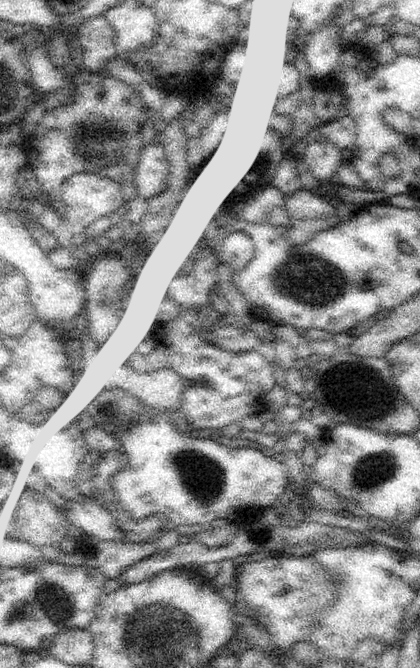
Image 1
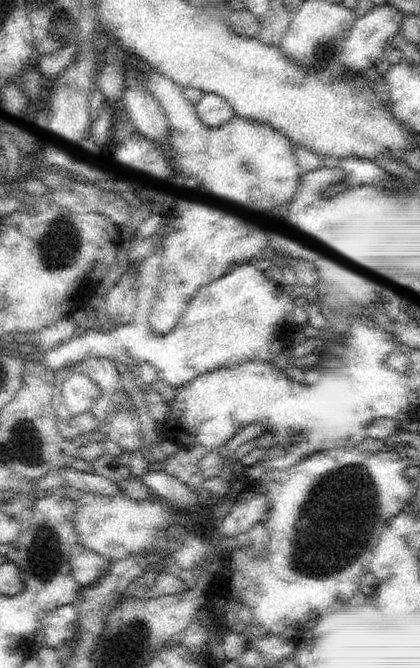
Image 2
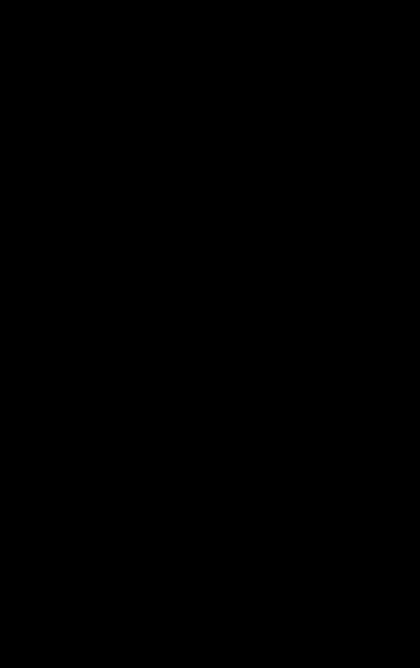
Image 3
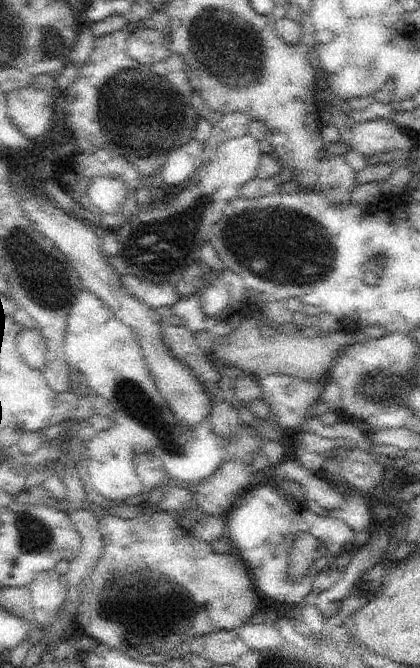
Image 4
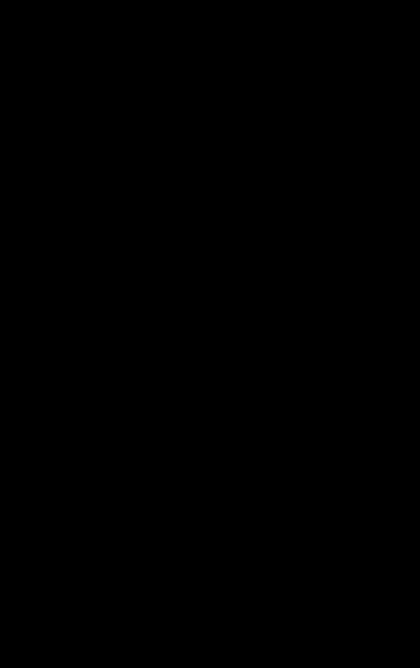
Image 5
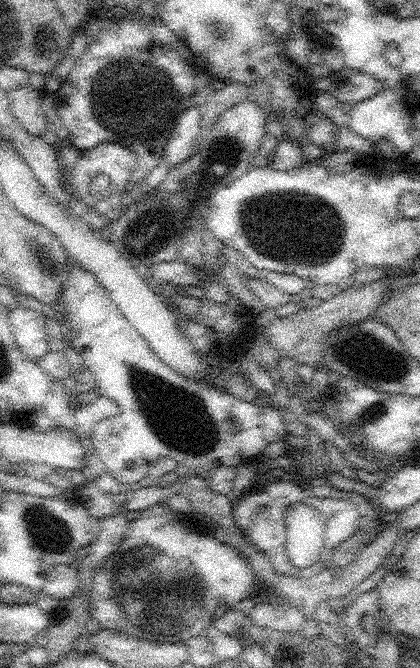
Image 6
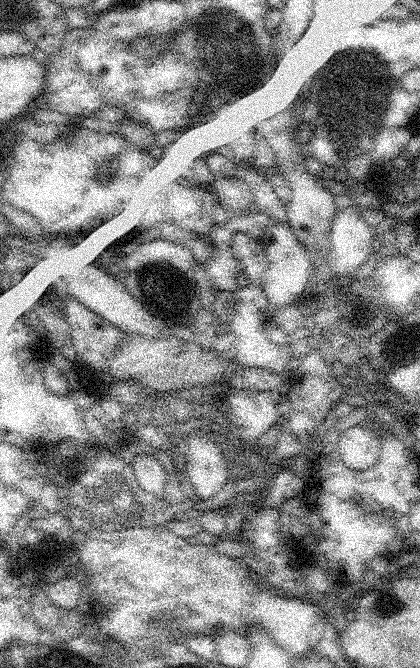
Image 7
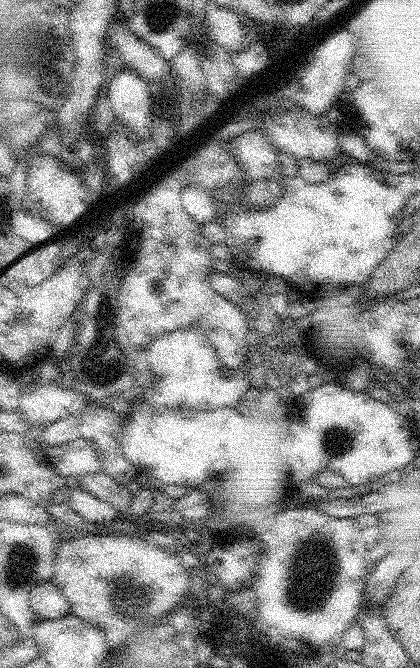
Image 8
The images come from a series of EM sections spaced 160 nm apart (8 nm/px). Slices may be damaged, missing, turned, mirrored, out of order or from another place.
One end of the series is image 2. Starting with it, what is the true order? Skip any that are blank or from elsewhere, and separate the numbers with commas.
2, 8, 1, 6, 4, 7

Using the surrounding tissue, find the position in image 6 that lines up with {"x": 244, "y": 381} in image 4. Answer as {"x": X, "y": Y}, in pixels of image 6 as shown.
{"x": 249, "y": 363}

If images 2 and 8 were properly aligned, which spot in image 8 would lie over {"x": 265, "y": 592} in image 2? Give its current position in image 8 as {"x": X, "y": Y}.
{"x": 242, "y": 642}

